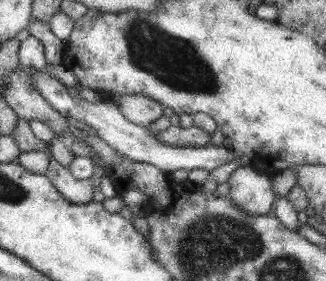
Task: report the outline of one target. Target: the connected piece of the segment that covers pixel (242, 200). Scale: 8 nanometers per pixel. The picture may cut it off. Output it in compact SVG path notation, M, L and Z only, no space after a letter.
M237 167L228 179L229 192L226 197L246 215L269 213L274 195L269 178L254 167Z

